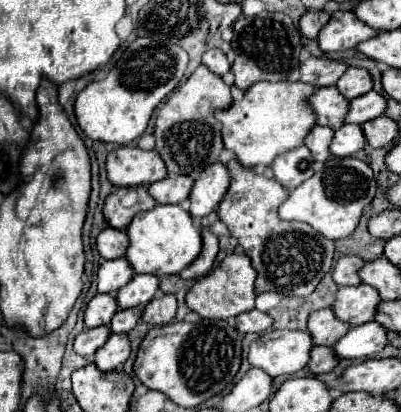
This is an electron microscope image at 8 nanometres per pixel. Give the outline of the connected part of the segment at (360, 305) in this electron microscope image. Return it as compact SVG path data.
M362 283L358 287L340 287L332 309L340 321L346 321L350 325L362 325L362 323L374 321L378 303L382 303L382 297L378 297L378 291Z

